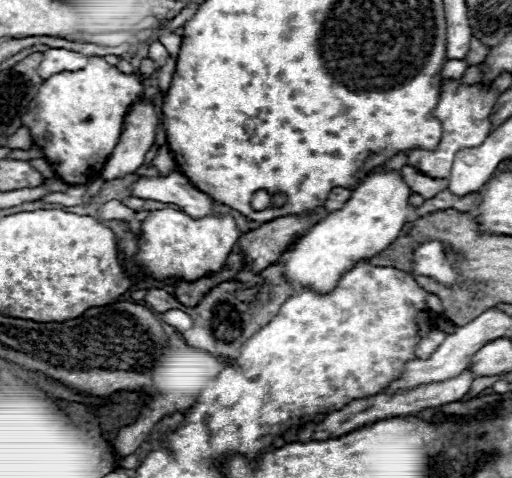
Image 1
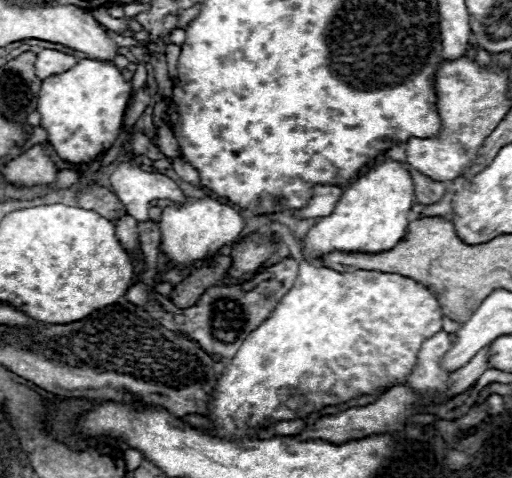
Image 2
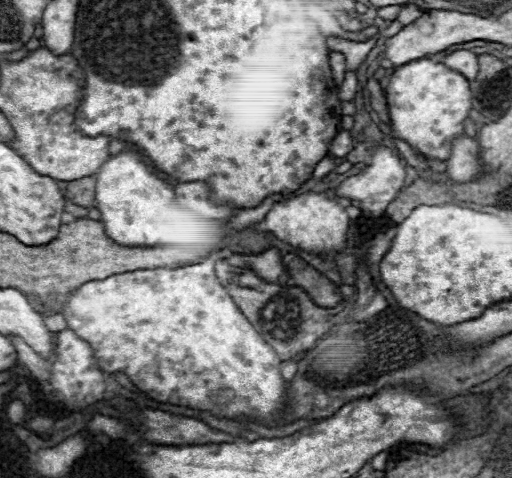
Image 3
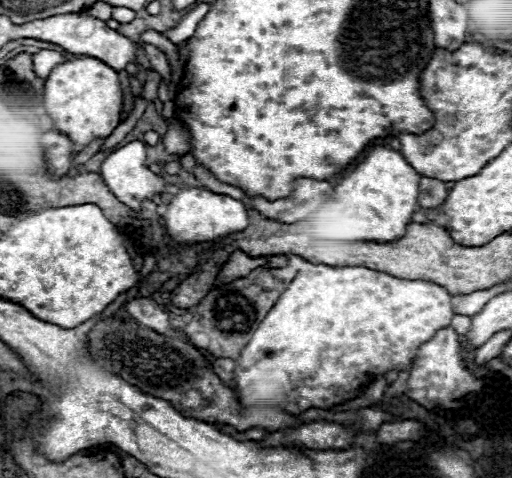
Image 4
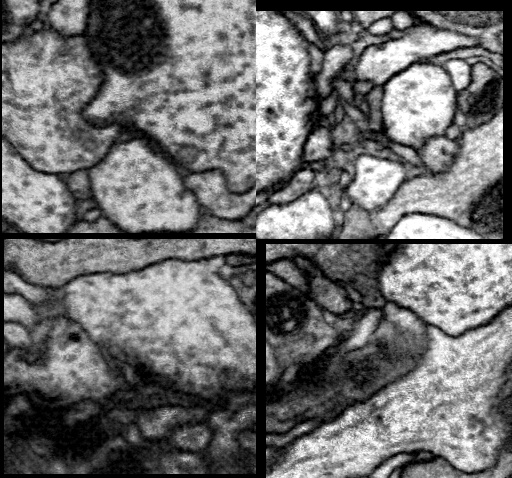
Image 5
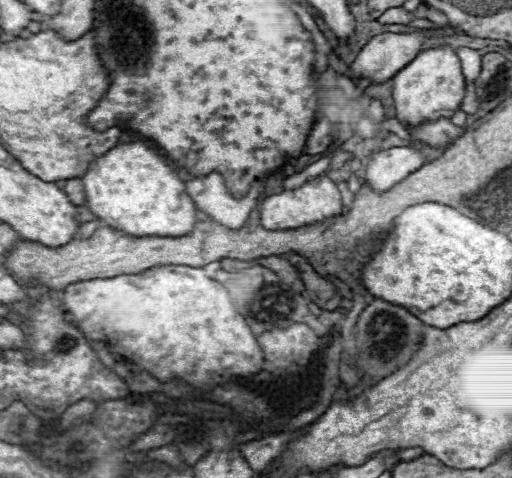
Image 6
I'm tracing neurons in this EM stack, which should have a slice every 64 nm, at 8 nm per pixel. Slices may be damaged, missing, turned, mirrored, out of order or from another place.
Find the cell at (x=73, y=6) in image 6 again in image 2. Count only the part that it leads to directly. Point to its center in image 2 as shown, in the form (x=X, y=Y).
(x=454, y=19)

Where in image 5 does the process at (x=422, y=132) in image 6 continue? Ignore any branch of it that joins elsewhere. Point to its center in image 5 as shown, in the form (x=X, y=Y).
(x=437, y=153)

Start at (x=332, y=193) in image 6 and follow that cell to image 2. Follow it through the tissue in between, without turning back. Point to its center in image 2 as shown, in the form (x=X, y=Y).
(x=191, y=233)

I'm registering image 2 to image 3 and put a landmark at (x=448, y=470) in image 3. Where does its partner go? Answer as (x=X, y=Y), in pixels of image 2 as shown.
(x=63, y=470)

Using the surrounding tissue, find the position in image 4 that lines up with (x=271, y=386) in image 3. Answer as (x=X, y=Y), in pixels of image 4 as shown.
(x=240, y=386)

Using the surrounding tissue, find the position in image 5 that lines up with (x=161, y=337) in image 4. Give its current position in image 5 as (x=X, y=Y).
(x=360, y=342)

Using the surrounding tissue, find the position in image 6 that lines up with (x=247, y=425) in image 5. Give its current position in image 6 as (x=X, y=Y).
(x=243, y=430)

